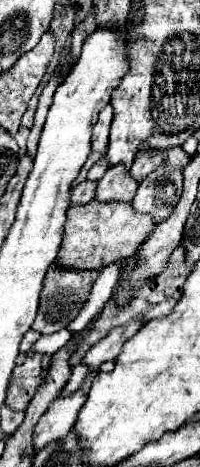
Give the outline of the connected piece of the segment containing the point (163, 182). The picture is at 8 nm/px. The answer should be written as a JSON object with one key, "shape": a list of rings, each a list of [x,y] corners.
{"shape":[[[159,166],[137,188],[133,198],[133,210],[137,214],[151,214],[155,222],[163,222],[171,216],[183,190],[183,176],[179,170]]]}

